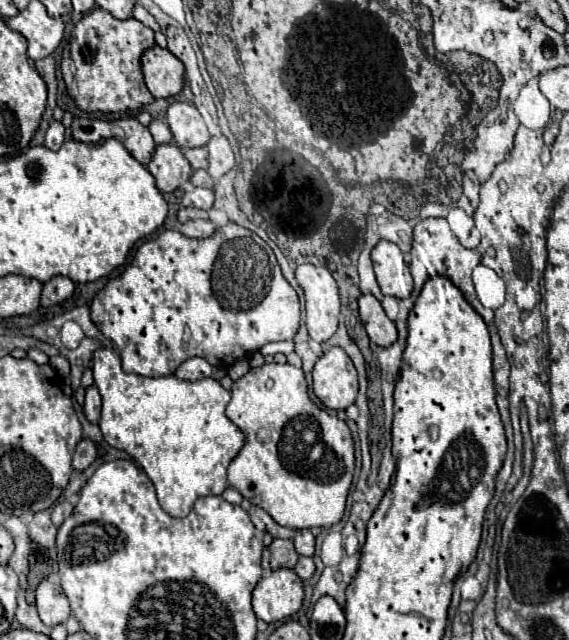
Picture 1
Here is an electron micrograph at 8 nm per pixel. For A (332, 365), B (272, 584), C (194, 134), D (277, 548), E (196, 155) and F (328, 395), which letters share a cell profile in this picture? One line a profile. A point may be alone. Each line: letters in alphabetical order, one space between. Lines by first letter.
A F
B
C
D
E

